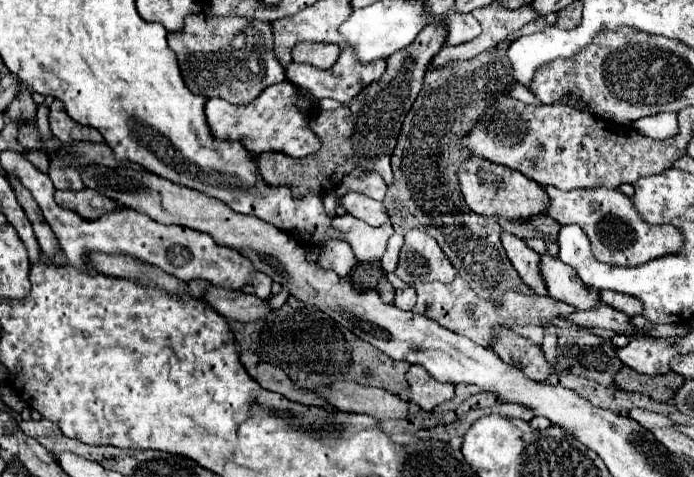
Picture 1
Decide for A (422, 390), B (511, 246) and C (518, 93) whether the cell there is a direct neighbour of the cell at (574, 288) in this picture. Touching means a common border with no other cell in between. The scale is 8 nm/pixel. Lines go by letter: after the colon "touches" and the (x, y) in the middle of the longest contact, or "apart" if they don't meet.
A: apart
B: touches (543, 275)
C: apart

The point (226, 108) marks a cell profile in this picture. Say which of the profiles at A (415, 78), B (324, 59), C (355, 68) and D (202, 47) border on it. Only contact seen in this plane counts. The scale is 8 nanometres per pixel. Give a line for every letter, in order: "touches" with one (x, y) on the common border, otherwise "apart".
A: touches (302, 156)
B: apart
C: touches (291, 81)
D: touches (246, 102)

